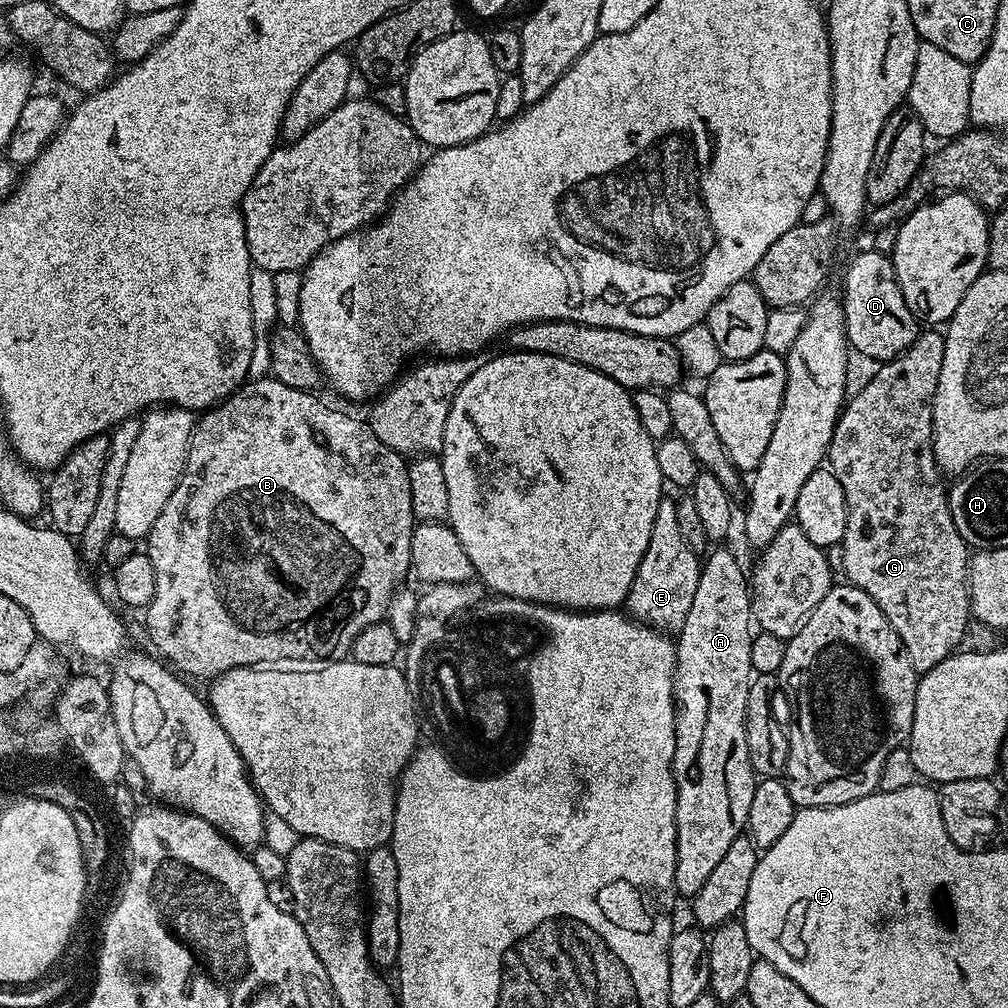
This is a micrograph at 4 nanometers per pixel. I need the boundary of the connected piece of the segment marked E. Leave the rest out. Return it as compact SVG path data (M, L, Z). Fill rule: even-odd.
M661 499L658 514L654 514L654 527L650 530L650 546L646 546L646 554L642 554L638 574L634 574L634 582L628 591L627 611L640 623L655 628L657 632L679 633L680 627L686 622L686 614L690 614L690 606L694 603L701 567L701 557L690 550L690 546L686 546L686 541L682 539L676 500Z

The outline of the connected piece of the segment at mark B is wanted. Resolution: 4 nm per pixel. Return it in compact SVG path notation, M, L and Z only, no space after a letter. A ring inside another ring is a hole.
M274 378L249 379L201 416L204 417L201 420L199 417L192 429L184 473L146 537L146 551L150 562L154 562L154 598L142 612L149 642L173 669L188 678L215 678L232 668L272 666L284 662L280 660L331 662L345 659L352 651L357 634L387 617L384 615L392 604L392 591L404 575L409 575L412 566L410 538L418 521L414 506L410 506L410 478L405 457L376 438L361 417L359 420L356 416L347 416L323 404L311 391L286 386L286 382Z

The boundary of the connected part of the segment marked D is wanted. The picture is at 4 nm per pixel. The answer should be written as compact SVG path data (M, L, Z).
M865 250L849 262L844 272L842 303L849 345L875 362L893 360L895 356L904 355L917 338L916 315L910 306L906 306L906 298L902 298L902 290L896 281L894 266L883 252Z

